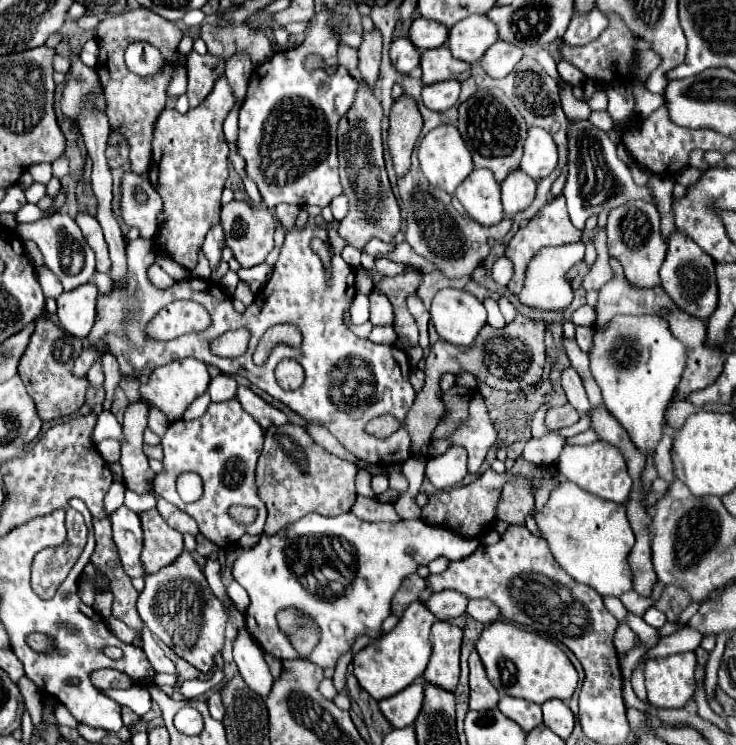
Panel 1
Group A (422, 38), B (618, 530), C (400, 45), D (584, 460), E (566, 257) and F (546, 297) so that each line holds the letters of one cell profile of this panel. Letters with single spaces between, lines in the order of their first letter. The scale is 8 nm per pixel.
A
B
C
D
E F

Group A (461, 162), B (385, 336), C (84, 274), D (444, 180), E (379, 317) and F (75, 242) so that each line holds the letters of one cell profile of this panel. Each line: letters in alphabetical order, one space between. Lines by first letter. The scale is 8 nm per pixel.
A D
B
C F
E

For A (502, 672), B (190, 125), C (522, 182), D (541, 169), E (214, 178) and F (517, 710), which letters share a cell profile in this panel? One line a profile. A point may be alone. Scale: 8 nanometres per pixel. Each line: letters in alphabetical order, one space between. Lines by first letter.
A
B E
C
D
F

